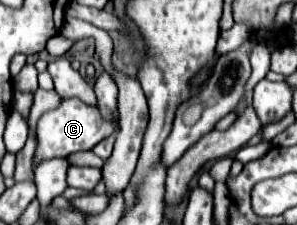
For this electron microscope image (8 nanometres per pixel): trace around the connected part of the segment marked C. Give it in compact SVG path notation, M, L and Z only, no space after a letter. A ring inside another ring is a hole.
M77 97L63 99L57 109L43 113L39 119L39 145L37 145L37 151L33 157L33 169L41 161L47 161L53 157L69 157L71 153L77 153L77 151L89 151L99 141L109 137L111 133L113 133L113 129L109 127L109 123L105 123L101 119L97 107L87 105Z

